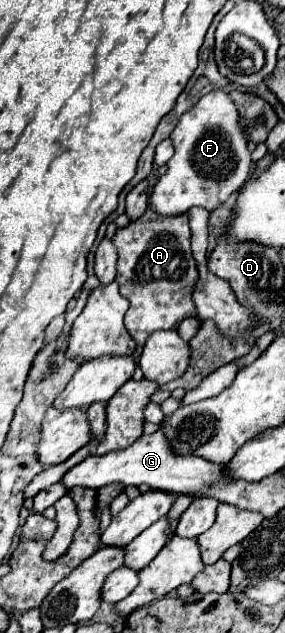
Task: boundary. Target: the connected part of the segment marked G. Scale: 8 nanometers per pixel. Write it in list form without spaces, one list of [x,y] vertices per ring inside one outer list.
[[[156,431],[154,435],[142,435],[134,445],[126,449],[116,449],[106,455],[88,455],[84,461],[74,465],[60,483],[66,489],[84,487],[84,489],[102,489],[106,485],[150,485],[152,489],[162,489],[166,493],[188,493],[196,487],[204,487],[212,477],[220,477],[220,469],[224,465],[212,465],[210,461],[204,461],[202,457],[180,457],[172,453],[166,437],[162,437],[162,431]]]

